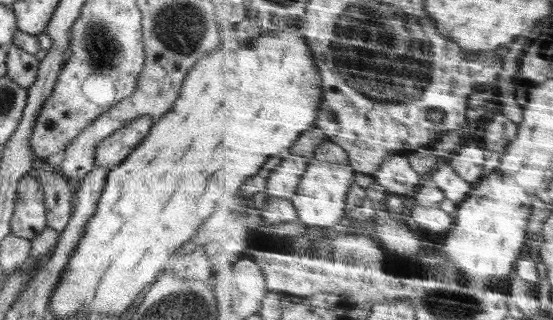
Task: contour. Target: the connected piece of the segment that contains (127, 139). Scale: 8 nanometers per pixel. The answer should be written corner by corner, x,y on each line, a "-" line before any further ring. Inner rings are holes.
140,116
103,139
96,146
94,164
113,169
147,136
154,120

